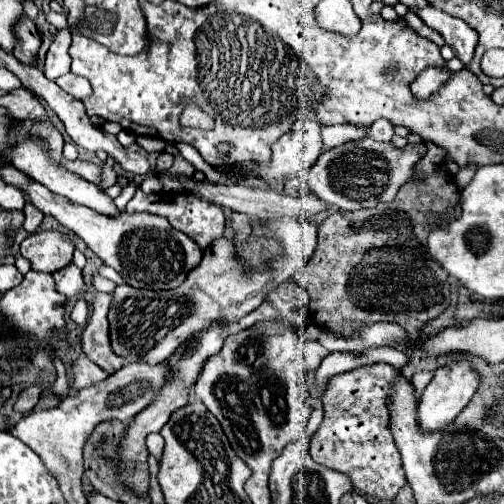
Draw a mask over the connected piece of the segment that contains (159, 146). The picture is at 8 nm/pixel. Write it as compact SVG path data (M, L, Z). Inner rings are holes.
M138 137L136 143L138 143L146 153L150 153L150 151L158 151L158 153L162 153L164 147L166 147L166 141L162 141L162 139L154 139L154 137Z

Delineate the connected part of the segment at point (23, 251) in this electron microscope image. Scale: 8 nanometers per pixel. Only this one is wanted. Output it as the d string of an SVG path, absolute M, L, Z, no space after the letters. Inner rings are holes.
M46 229L28 235L20 245L20 255L30 261L34 271L56 273L72 261L74 249L76 247L68 235L56 229Z

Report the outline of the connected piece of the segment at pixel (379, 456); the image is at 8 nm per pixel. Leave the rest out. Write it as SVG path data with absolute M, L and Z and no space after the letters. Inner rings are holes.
M376 363L332 377L322 393L324 421L310 443L310 455L316 463L342 471L352 479L356 491L382 501L394 499L400 487L406 485L402 459L388 427L386 397L394 377L396 369L388 363Z

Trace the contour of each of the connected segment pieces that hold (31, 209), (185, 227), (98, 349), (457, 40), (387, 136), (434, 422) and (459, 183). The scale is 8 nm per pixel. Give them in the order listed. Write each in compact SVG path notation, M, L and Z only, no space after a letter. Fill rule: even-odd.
M24 193L24 199L26 199L26 205L24 205L24 229L26 229L28 233L34 233L34 231L40 227L44 213L30 203L30 199L28 199L26 193Z
M136 183L136 193L134 197L130 199L130 203L126 205L126 211L128 213L138 213L138 211L148 211L148 213L154 213L154 215L162 215L170 221L172 227L176 227L178 231L186 233L188 237L192 237L202 249L208 249L212 245L214 239L218 239L222 233L224 233L224 211L222 207L210 203L210 201L204 201L202 197L194 195L194 193L154 193L154 195L146 195L138 183Z
M94 293L90 301L90 317L82 333L82 351L104 371L116 373L124 365L124 359L114 355L110 349L106 321L110 299L112 299L110 293Z
M426 7L426 9L410 9L414 11L430 29L440 31L440 35L444 37L446 45L450 45L455 56L464 63L464 67L468 67L468 63L474 57L474 47L478 41L478 33L474 33L464 21L460 21L458 17L452 17L444 11Z
M378 119L376 123L372 123L372 129L368 133L368 137L380 139L380 141L390 141L392 135L394 135L394 125L390 121L384 121L384 119Z
M464 359L438 369L434 373L434 379L430 381L430 385L424 389L424 393L420 397L420 403L418 403L420 427L428 433L448 427L454 421L454 417L470 403L470 399L476 393L478 385L480 385L480 373Z
M474 165L466 166L460 169L454 176L453 182L457 186L457 188L461 191L466 185L471 181L475 174L475 170L477 169Z

